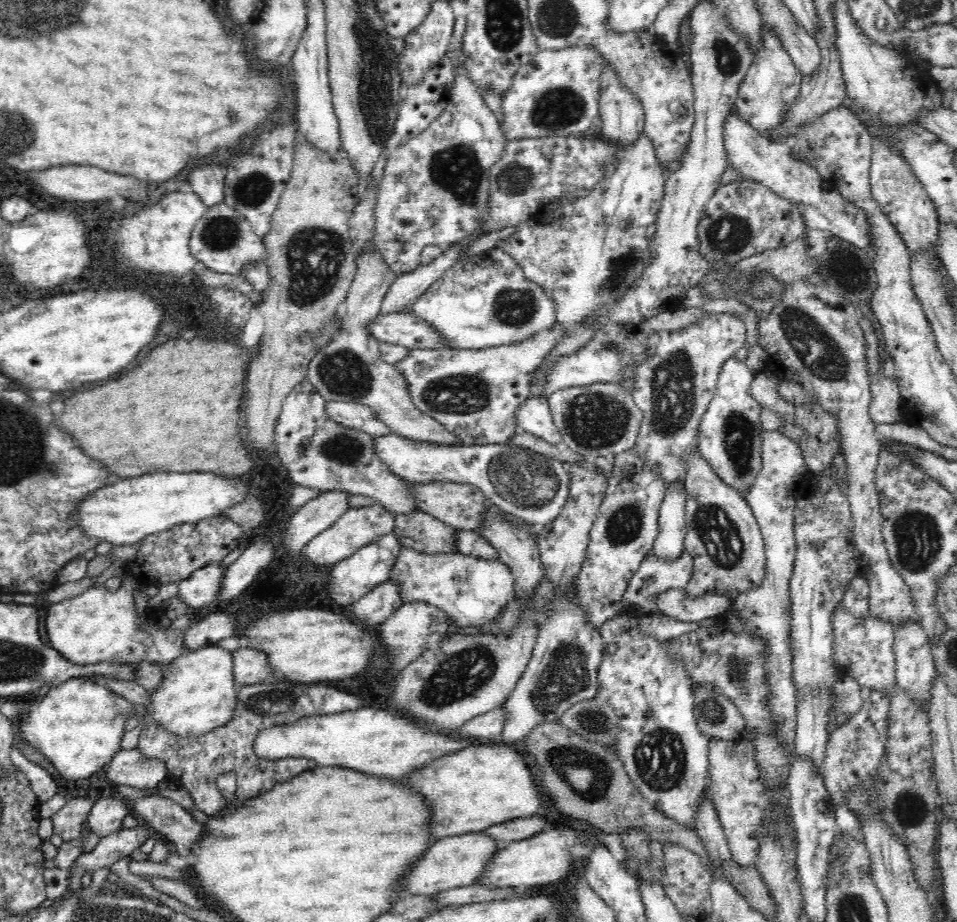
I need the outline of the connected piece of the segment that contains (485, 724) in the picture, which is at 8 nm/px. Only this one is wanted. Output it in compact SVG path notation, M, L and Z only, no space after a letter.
M503 707L496 708L464 723L459 729L453 731L453 734L470 741L488 740L488 738L498 736L502 732L505 718Z

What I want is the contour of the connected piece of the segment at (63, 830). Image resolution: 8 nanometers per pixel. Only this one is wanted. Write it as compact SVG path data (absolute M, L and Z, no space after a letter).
M78 797L69 800L50 818L53 822L53 833L58 834L63 842L76 840L82 829L81 824L88 818L93 804L92 797Z

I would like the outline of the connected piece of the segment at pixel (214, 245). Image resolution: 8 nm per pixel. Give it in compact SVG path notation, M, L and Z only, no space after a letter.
M225 203L209 206L204 216L198 219L190 235L189 247L200 266L205 266L215 273L239 276L245 264L254 261L264 263L269 251L263 238L254 232L251 224Z

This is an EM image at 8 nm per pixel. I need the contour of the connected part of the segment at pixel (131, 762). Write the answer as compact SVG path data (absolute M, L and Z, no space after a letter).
M138 748L120 750L107 766L107 777L114 783L139 789L153 789L162 780L170 779L164 761L148 757L144 760Z

